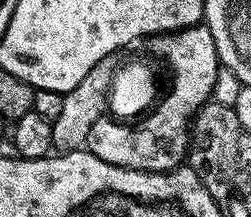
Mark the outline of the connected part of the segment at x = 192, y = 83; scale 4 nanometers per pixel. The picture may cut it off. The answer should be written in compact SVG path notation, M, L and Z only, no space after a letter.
M191 27L180 29L173 33L160 33L157 37L162 41L174 41L174 49L170 49L170 61L178 69L178 85L174 85L174 93L170 93L170 101L162 105L162 109L145 114L135 125L125 125L122 119L103 119L92 123L92 127L86 136L84 146L86 152L96 155L96 159L104 159L104 163L112 163L116 167L128 167L136 171L148 171L149 173L168 173L171 169L177 169L183 164L188 153L188 126L198 109L211 100L214 84L220 74L220 62L216 43L212 35L205 27Z

